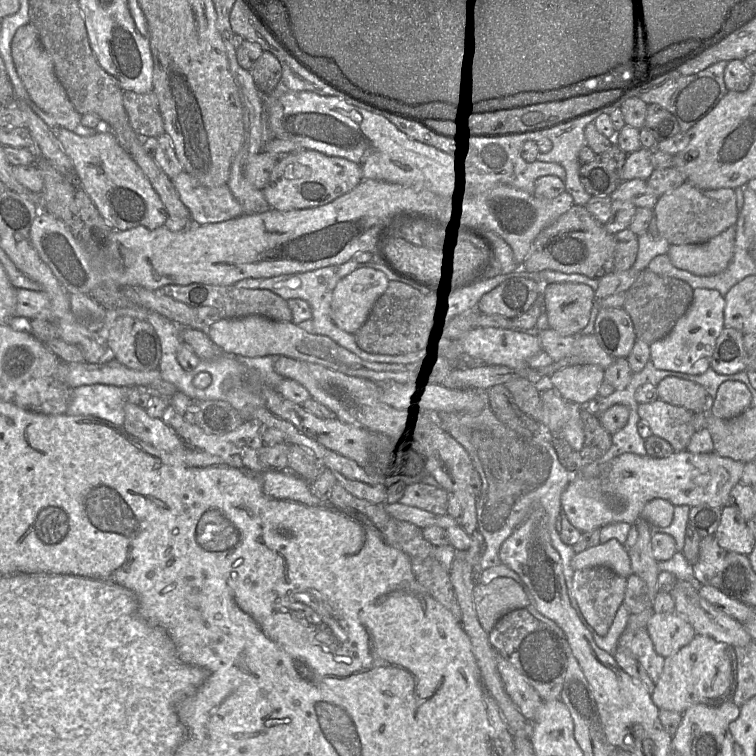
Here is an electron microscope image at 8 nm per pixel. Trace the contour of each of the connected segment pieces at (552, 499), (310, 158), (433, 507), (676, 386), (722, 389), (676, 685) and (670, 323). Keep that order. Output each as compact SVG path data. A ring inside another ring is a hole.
M490 407L479 414L438 413L437 423L468 452L474 469L482 479L481 492L476 501L477 527L484 540L484 552L481 556L482 570L501 564L499 558L501 545L525 521L535 504L540 504L548 515L548 528L552 544L561 556L571 605L592 634L596 644L614 655L619 645L620 635L625 631L631 613L622 603L609 632L606 636L600 636L588 623L579 608L573 592L574 570L571 565L575 552L572 546L562 541L560 533L556 530L556 520L562 511L561 496L572 479L572 473L560 462L547 433L535 437L523 437L506 427Z
M303 148L280 160L261 189L270 208L278 211L318 207L348 193L363 180L361 168L354 162Z
M420 483L414 486L406 486L406 493L400 502L407 506L441 515L446 513L448 497L449 494L445 489Z
M666 377L656 387L659 399L664 402L684 407L694 413L705 411L708 393L698 383L678 377Z
M725 381L718 388L710 413L718 418L734 418L752 406L751 400L752 394L743 382Z
M697 634L689 644L665 658L663 672L652 692L653 702L659 709L683 713L694 704L717 706L732 700L732 683L736 680L737 663L734 648L710 636Z
M645 268L626 291L623 308L630 315L636 337L648 344L667 336L685 314L693 300L694 289L685 281L663 276Z

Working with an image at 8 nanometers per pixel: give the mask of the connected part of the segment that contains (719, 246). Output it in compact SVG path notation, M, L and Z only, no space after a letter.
M735 225L699 244L671 244L667 255L671 263L695 275L710 276L724 271L734 255Z

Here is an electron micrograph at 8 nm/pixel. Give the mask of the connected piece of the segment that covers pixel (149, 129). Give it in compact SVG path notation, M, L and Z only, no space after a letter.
M124 91L123 104L136 134L157 138L165 133L158 99L153 91L143 94Z

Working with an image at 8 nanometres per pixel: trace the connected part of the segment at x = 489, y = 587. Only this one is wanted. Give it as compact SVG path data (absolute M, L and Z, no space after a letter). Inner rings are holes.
M497 577L488 584L476 583L473 601L478 619L487 633L502 616L530 604L522 587L509 577Z

